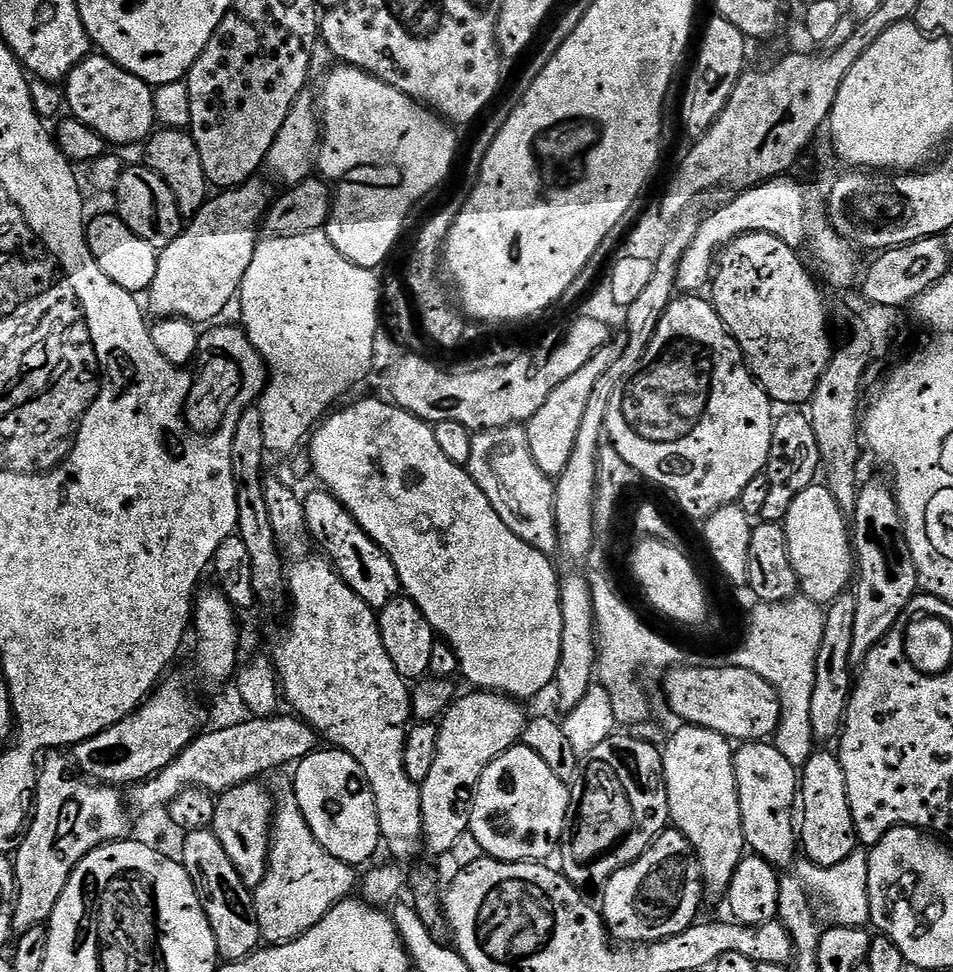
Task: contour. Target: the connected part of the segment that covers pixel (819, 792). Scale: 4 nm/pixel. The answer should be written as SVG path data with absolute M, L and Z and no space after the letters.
M813 751L798 776L798 804L801 809L804 807L804 817L799 817L798 820L798 844L810 863L818 867L830 868L845 861L858 848L856 827L854 818L850 814L850 802L846 794L846 774L840 765L840 757L835 751Z

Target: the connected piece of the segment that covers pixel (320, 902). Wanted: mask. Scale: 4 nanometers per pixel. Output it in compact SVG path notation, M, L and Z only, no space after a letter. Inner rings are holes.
M288 779L280 780L272 788L276 808L273 812L272 842L268 849L268 869L262 882L254 890L256 897L256 913L260 927L260 939L265 945L284 944L287 940L296 940L306 930L310 930L318 922L322 922L325 914L340 900L347 900L353 895L352 887L357 887L357 869L353 865L334 858L314 838L306 818L298 805L295 785Z

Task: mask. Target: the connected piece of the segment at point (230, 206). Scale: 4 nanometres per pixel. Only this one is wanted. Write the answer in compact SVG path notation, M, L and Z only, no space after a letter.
M253 178L251 180L248 181L248 183L246 184L239 184L239 186L237 188L230 188L227 190L220 190L217 191L215 193L215 195L213 195L211 198L209 198L209 200L206 201L206 203L202 206L202 210L200 211L200 213L197 214L197 216L191 217L191 219L189 219L187 221L186 227L183 229L183 231L181 231L181 234L178 238L174 238L174 242L170 242L170 246L166 246L165 248L159 249L158 252L158 274L154 274L154 282L152 283L151 289L150 291L147 293L146 299L148 299L148 304L147 307L150 309L151 312L151 308L152 307L152 312L154 315L154 317L156 318L167 318L167 317L180 317L184 320L188 320L189 323L191 323L192 325L195 326L202 326L202 324L206 323L207 320L212 320L215 318L215 316L220 316L223 314L224 312L224 307L227 306L228 303L233 301L235 301L237 299L238 293L240 291L240 287L242 286L242 278L246 278L246 269L250 267L250 258L254 258L254 250L256 249L256 245L258 243L258 241L261 239L262 233L260 233L260 228L261 228L261 232L262 232L262 221L265 219L266 213L270 207L270 195L268 196L268 192L266 189L263 188L262 185L259 184L259 179Z

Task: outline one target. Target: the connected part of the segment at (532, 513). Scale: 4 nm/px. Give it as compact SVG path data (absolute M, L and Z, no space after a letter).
M511 424L505 428L491 428L472 437L470 462L466 465L478 490L490 498L490 506L498 510L498 518L534 550L552 558L560 548L556 532L556 486L553 477L538 470L534 454L530 454L527 427Z

